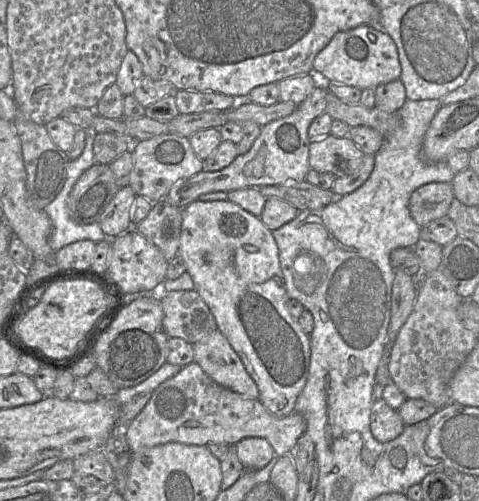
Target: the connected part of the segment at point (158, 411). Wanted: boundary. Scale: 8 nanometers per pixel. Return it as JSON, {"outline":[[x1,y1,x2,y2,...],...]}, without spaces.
{"outline":[[194,361,160,384,144,409,124,428,132,454,169,442,232,446,245,438,259,437,270,443,278,458,288,455,305,431,306,421,300,414,276,418,258,399,247,399,215,383]]}

